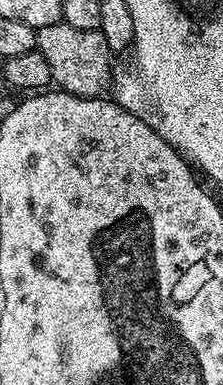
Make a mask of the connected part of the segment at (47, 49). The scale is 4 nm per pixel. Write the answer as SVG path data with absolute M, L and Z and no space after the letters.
M62 21L55 25L38 27L36 33L36 50L43 53L43 57L47 57L47 65L51 65L53 83L60 90L84 99L96 99L110 90L115 67L109 64L111 52L101 30L75 29L75 25L67 25Z

